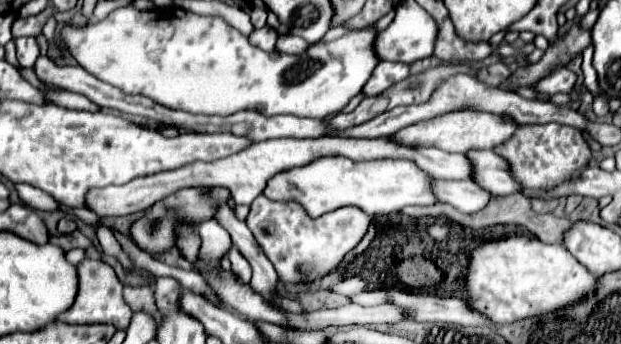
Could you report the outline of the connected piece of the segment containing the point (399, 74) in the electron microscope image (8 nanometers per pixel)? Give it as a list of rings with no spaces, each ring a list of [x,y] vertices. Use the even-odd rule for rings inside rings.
[[[381,62],[375,72],[371,74],[369,82],[365,84],[363,92],[365,96],[377,96],[383,90],[387,90],[391,84],[403,80],[409,76],[409,64],[403,62]]]

